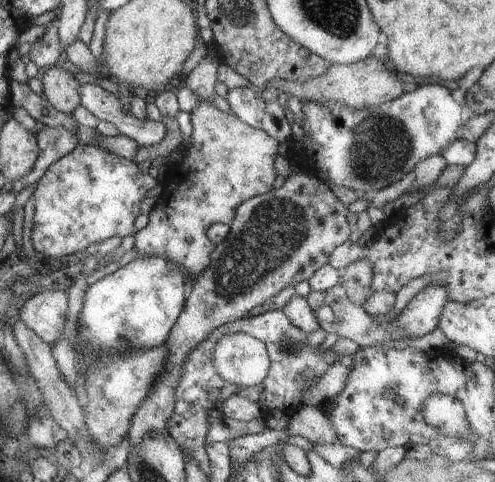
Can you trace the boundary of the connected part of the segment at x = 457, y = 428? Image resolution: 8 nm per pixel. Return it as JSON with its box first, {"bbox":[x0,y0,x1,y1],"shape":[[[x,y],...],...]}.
{"bbox":[422,393,471,440],"shape":[[[436,393],[422,403],[424,420],[447,437],[471,440],[471,426],[465,416],[465,406],[452,395]]]}

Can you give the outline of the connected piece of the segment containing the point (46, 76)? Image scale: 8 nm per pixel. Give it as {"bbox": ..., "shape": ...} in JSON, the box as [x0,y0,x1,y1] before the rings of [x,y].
{"bbox":[40,63,81,114],"shape":[[[59,63],[43,70],[40,79],[43,84],[43,96],[57,110],[64,114],[81,105],[79,80],[66,67]]]}

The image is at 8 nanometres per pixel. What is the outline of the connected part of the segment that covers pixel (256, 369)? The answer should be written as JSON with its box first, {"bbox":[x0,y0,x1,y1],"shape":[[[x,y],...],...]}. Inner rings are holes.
{"bbox":[213,333,271,388],"shape":[[[236,333],[223,336],[213,353],[217,373],[241,388],[260,384],[269,373],[271,362],[267,346],[250,335]]]}

